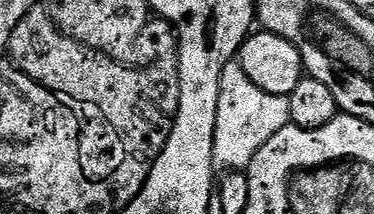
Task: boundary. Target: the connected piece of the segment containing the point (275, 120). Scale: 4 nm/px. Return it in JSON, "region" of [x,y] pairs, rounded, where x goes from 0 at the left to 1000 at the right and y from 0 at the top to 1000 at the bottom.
{"region":[[[639,285],[610,294],[604,322],[594,322],[583,547],[578,551],[572,696],[567,701],[567,738],[580,785],[599,780],[602,804],[650,804],[668,771],[679,715],[690,715],[690,696],[701,696],[701,678],[711,678],[711,659],[722,659],[722,640],[733,640],[733,621],[743,621],[743,603],[773,589],[773,575],[775,472],[765,444],[735,444],[711,435],[711,416],[690,416],[690,397],[679,397],[679,379],[668,379],[668,360],[658,360]]]}

